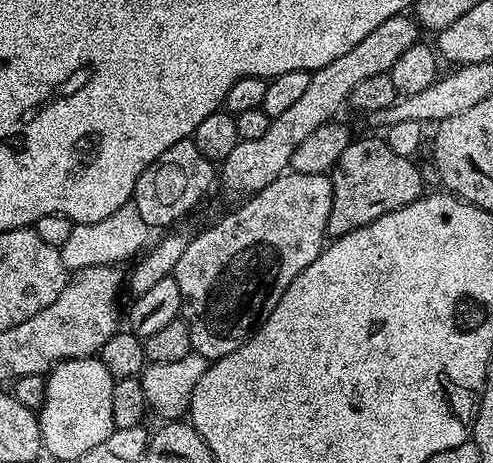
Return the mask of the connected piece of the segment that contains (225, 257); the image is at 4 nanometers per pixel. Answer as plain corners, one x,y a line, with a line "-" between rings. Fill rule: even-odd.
289,171
278,179
274,179
274,183
270,183
270,187
262,187
262,191
251,194
245,201
248,202
238,206
233,213
226,214
221,221
214,222
209,229
204,229
201,233
197,232
193,236
192,242
186,247
186,251
183,252
181,259
178,260
174,272
180,292
180,312
184,322
190,327
192,351
205,357
209,363
218,360
219,357
230,355
230,351
238,351
238,347
242,347
242,343
246,343
258,326
268,318
270,311
274,311
274,307
278,307
278,299
282,299
282,291
286,291
286,287
290,287
290,283
294,283
296,276
306,267
310,267
310,263
314,263
314,259
318,259
328,237
328,220
332,206
332,179
328,173
302,175

